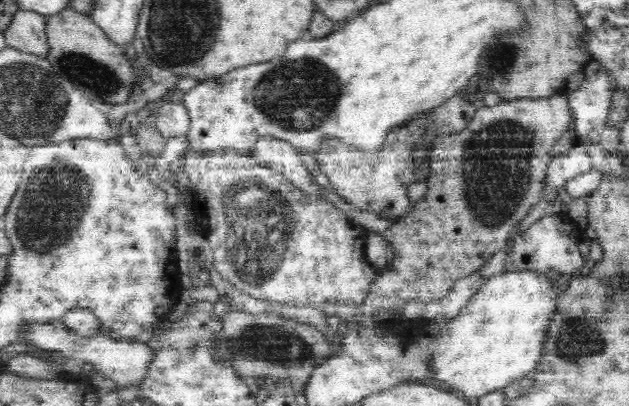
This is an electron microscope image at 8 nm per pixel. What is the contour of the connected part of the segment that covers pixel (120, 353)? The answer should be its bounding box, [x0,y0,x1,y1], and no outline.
[22,320,154,388]

